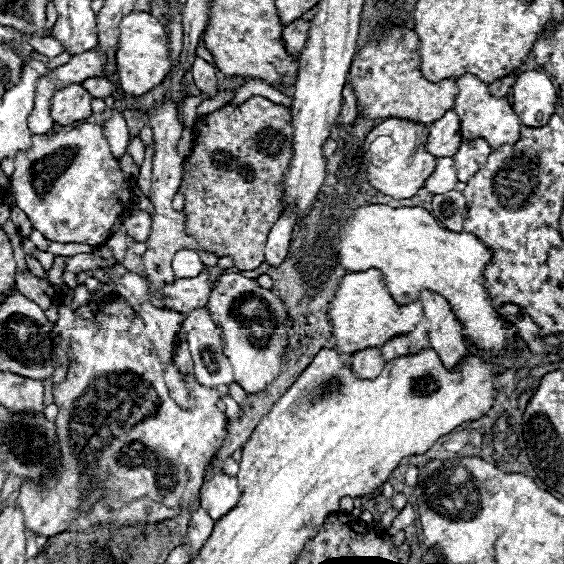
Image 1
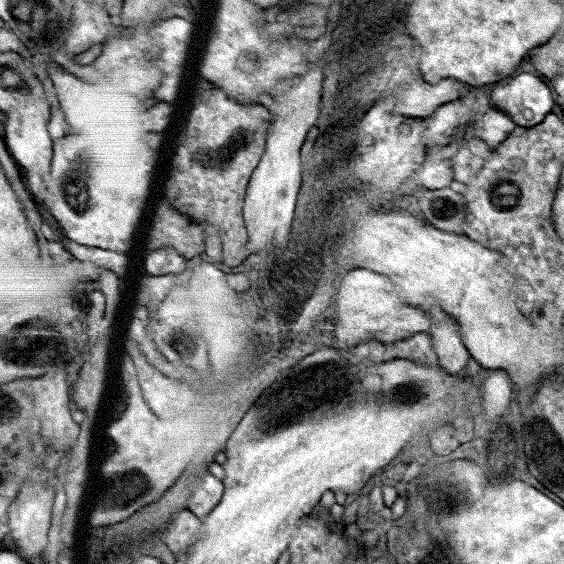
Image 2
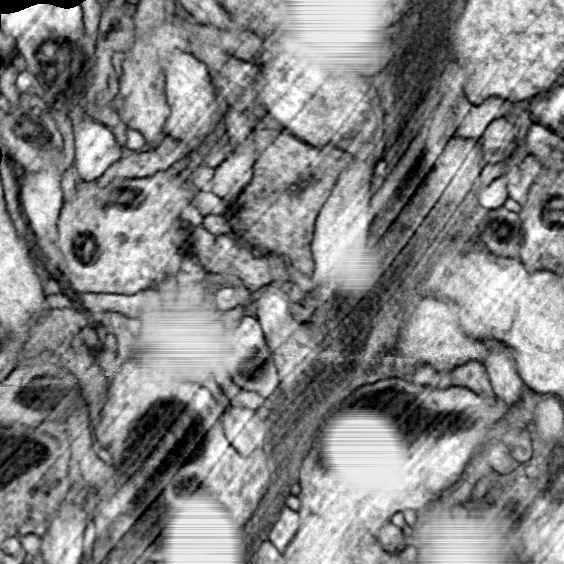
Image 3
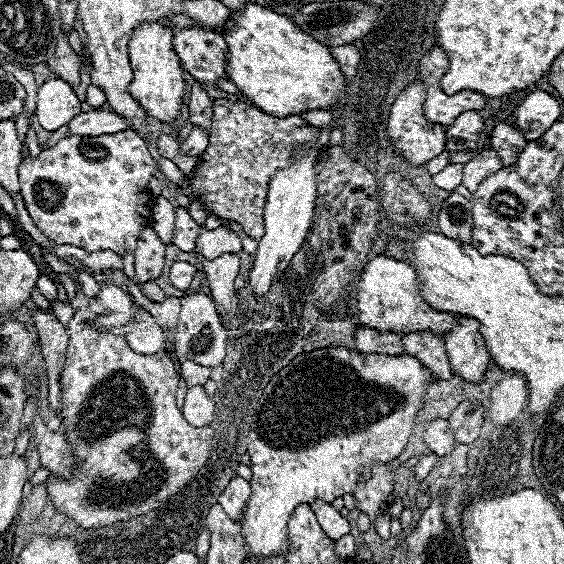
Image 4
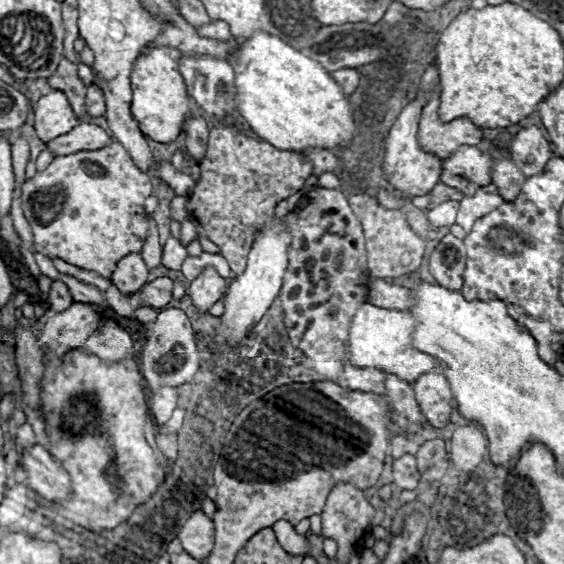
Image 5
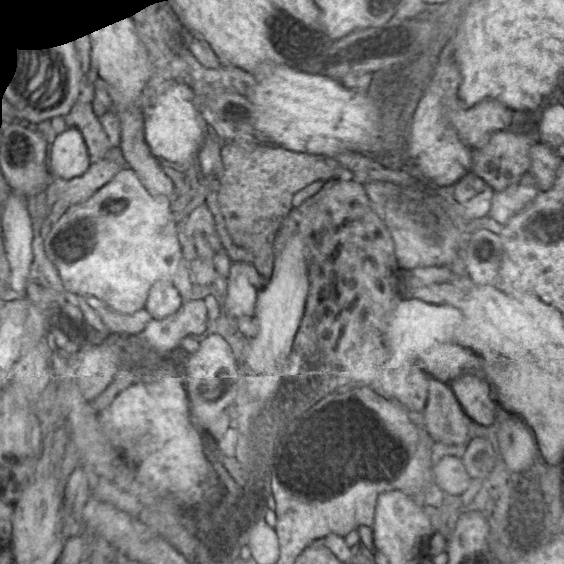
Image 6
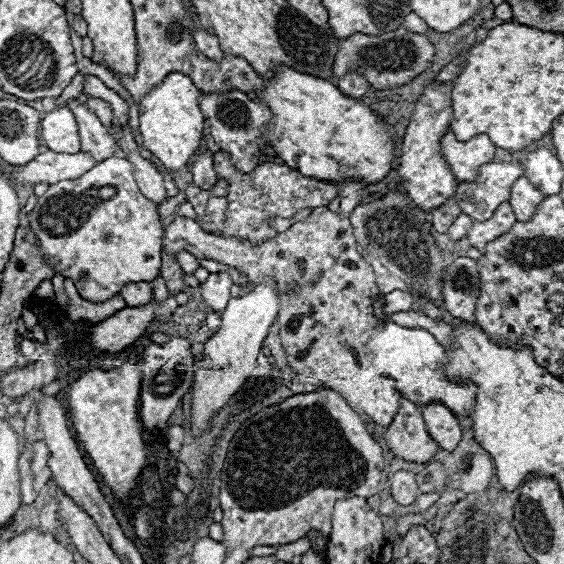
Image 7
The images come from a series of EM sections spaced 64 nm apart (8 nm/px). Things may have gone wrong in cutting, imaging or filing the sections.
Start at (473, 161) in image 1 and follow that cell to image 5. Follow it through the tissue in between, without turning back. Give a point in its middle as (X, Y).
(472, 208)

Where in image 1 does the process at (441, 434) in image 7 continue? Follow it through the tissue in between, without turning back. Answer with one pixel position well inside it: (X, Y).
(447, 337)

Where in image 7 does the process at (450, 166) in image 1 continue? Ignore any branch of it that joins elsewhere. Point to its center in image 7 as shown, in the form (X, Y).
(458, 231)

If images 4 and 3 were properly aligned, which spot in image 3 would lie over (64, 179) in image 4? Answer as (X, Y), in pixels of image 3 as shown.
(105, 230)

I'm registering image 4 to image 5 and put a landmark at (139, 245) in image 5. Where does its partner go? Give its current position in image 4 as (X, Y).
(153, 228)

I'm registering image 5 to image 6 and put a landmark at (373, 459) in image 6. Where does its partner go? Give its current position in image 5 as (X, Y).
(330, 449)

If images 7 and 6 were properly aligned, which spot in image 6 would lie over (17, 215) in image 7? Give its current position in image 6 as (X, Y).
(32, 246)

